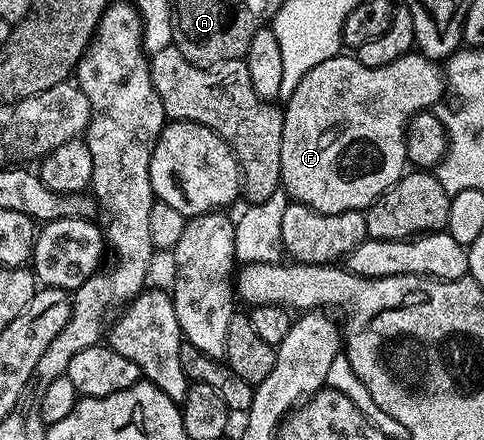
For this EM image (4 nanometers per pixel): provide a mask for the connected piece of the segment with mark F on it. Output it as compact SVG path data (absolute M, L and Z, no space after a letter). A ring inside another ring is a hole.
M341 53L314 65L298 81L298 89L283 104L282 177L280 186L289 200L306 205L318 213L364 211L386 189L390 189L409 166L405 131L408 120L419 111L432 109L444 98L446 75L441 64L419 53L409 53L390 61L390 65L362 65L355 54Z

